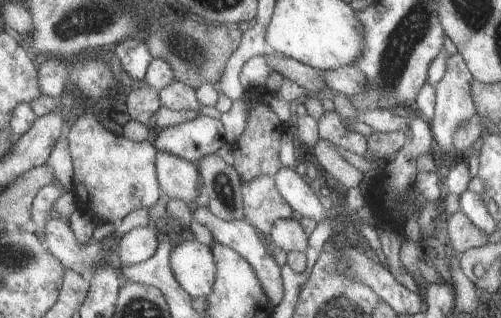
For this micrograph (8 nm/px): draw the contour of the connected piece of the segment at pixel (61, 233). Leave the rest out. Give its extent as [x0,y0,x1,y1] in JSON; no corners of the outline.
[45,208,151,278]

